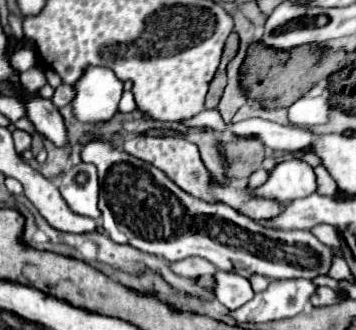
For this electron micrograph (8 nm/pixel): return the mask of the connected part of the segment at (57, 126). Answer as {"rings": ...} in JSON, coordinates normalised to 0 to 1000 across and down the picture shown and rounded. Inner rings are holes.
{"rings":[[[98,291],[87,303],[65,303],[65,321],[76,333],[76,358],[87,364],[87,376],[121,412],[132,412],[154,442],[183,442],[188,436],[177,358],[171,358],[171,345],[160,339],[160,327],[149,321],[143,303]]]}

